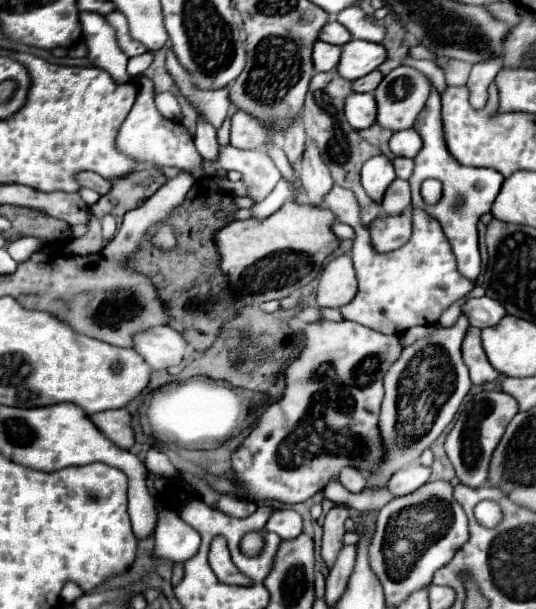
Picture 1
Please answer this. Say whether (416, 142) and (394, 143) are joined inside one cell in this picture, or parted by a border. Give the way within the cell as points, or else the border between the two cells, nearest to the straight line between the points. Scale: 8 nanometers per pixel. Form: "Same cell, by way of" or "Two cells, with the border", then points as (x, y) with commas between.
Same cell, by way of (405, 139)

